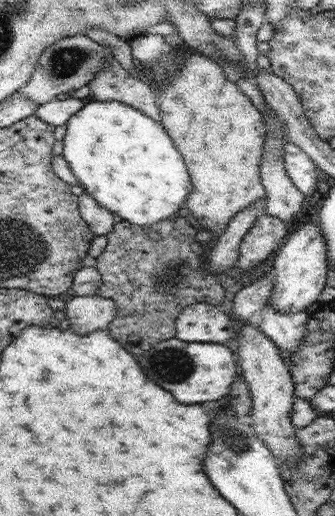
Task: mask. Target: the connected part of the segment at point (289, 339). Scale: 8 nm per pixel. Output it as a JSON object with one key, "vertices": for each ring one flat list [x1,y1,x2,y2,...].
{"vertices":[[268,301,262,315,260,328,271,341,275,342,276,347,280,349,281,357,287,363,292,360,294,353,306,336,306,323,310,312,284,314,276,310]]}

